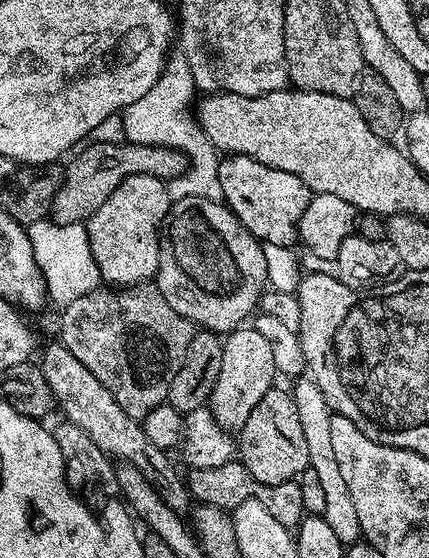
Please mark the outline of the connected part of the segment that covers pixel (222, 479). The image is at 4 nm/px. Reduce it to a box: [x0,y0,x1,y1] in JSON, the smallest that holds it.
[186,462,306,530]

